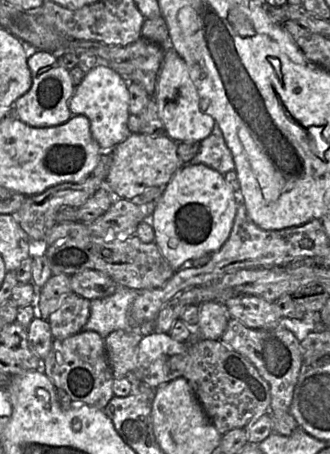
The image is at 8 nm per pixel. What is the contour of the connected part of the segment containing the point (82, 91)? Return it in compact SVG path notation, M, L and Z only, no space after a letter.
M98 58L97 66L85 74L82 82L75 87L69 108L73 115L84 115L89 119L92 137L103 151L113 150L132 134L128 129L128 83L103 58Z

